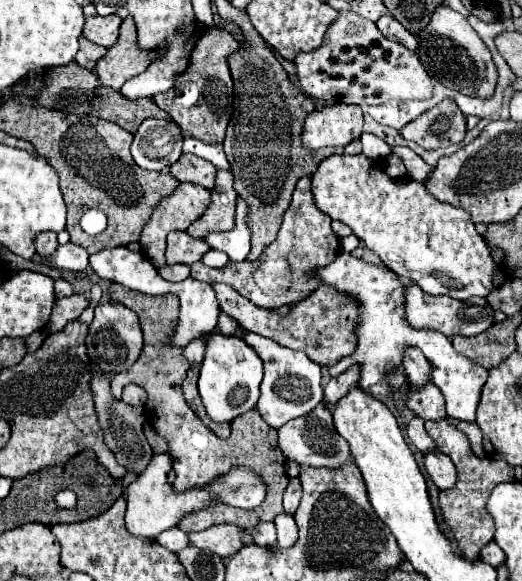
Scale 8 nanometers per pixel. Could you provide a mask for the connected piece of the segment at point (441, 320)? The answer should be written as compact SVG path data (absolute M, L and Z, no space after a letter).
M410 285L406 289L406 319L416 329L428 327L428 329L436 329L436 331L444 333L446 337L452 337L452 335L470 337L470 335L480 335L488 327L494 325L494 309L488 305L488 301L484 297L472 297L468 303L456 301L448 295L440 295L440 297L426 295L424 297L424 291L420 291L420 287Z

